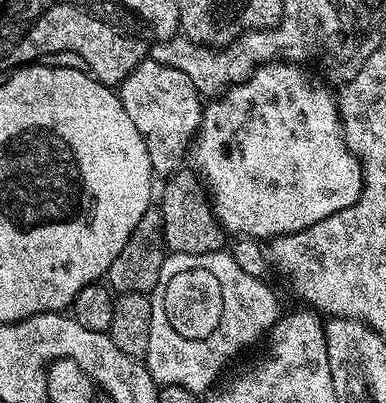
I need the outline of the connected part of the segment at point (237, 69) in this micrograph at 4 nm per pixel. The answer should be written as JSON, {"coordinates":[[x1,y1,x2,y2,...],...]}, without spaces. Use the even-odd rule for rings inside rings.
{"coordinates":[[250,30,248,34,240,34,235,41,220,48,200,46,184,36,174,36,155,43,149,49,148,57,153,58,159,64,167,64,167,68,179,68,191,84,203,96,216,96,225,93,230,86,236,86,238,82,244,82,250,74,266,62,278,61,276,56,271,56,269,48,269,36,265,36,265,30]]}

